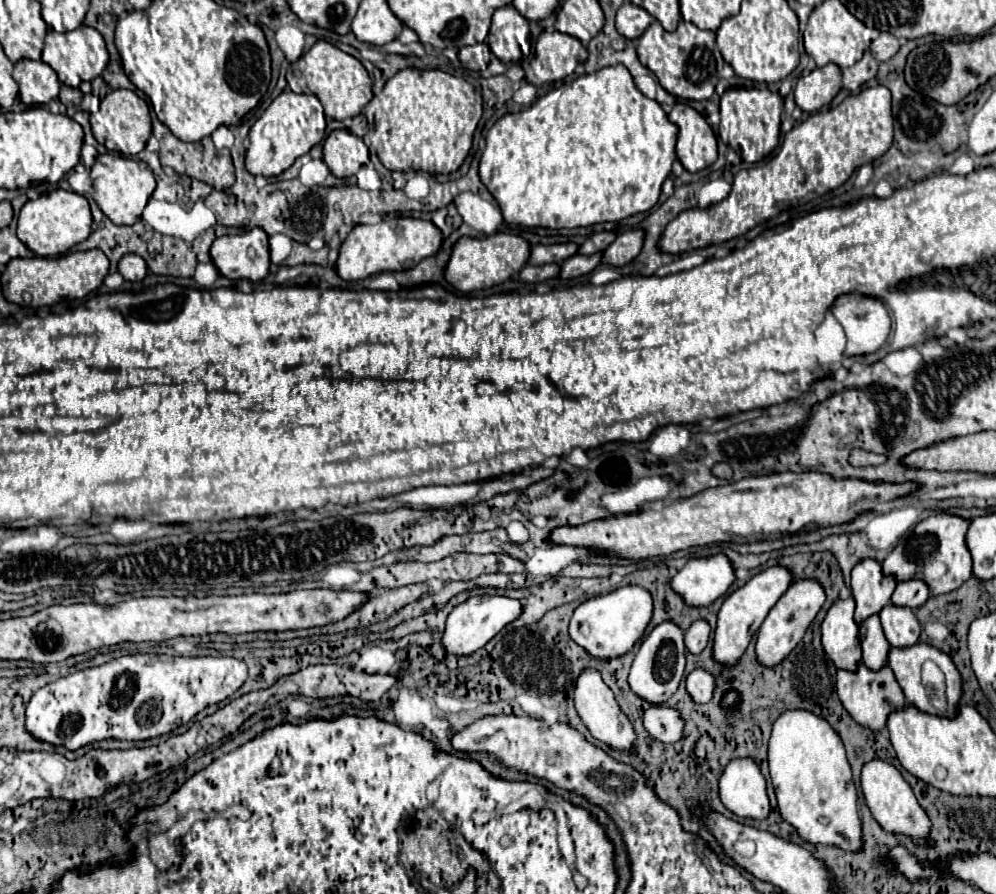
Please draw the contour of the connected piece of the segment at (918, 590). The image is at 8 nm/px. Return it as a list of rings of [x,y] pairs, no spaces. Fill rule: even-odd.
[[[909,579],[909,581],[901,581],[891,597],[891,601],[899,607],[909,607],[909,609],[917,609],[921,607],[931,595],[931,589],[925,581],[921,579]]]

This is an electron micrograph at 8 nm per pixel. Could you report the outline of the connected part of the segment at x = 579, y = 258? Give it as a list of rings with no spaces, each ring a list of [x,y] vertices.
[[[595,253],[595,255],[573,255],[573,257],[569,257],[567,261],[561,263],[559,277],[561,279],[575,279],[579,275],[587,275],[595,267],[599,267],[599,263],[601,263],[601,253]]]

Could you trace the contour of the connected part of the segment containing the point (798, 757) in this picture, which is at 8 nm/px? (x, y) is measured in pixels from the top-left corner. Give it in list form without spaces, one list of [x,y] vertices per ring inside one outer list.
[[[807,709],[783,711],[773,723],[769,739],[769,773],[783,819],[789,821],[805,841],[837,845],[847,851],[857,851],[861,847],[861,819],[857,813],[857,791],[851,781],[851,767],[843,741],[827,719]]]

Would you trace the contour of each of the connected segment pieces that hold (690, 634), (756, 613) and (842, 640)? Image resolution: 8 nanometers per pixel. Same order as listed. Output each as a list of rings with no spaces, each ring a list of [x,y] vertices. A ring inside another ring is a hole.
[[[705,619],[693,621],[693,625],[685,631],[685,645],[691,653],[701,653],[709,641],[711,635],[711,625]]]
[[[775,565],[775,567],[759,571],[743,587],[735,589],[723,601],[723,605],[719,609],[719,615],[717,615],[717,629],[715,629],[715,639],[713,639],[715,661],[725,663],[725,665],[735,665],[735,661],[739,661],[739,657],[745,653],[751,637],[757,633],[759,625],[767,617],[769,609],[781,599],[781,595],[789,589],[791,583],[793,583],[793,573],[787,567]]]
[[[837,599],[827,611],[821,631],[823,631],[823,649],[833,659],[839,669],[857,669],[861,663],[861,645],[859,645],[859,625],[853,619],[855,599]]]

